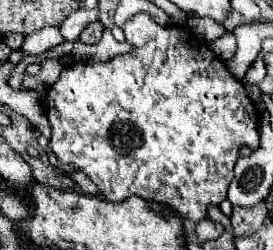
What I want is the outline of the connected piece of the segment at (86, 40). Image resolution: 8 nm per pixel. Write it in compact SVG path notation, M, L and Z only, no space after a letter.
M97 20L97 22L91 22L83 32L81 32L81 36L79 36L79 40L83 42L83 44L97 44L99 40L101 40L101 34L103 34L103 24Z

